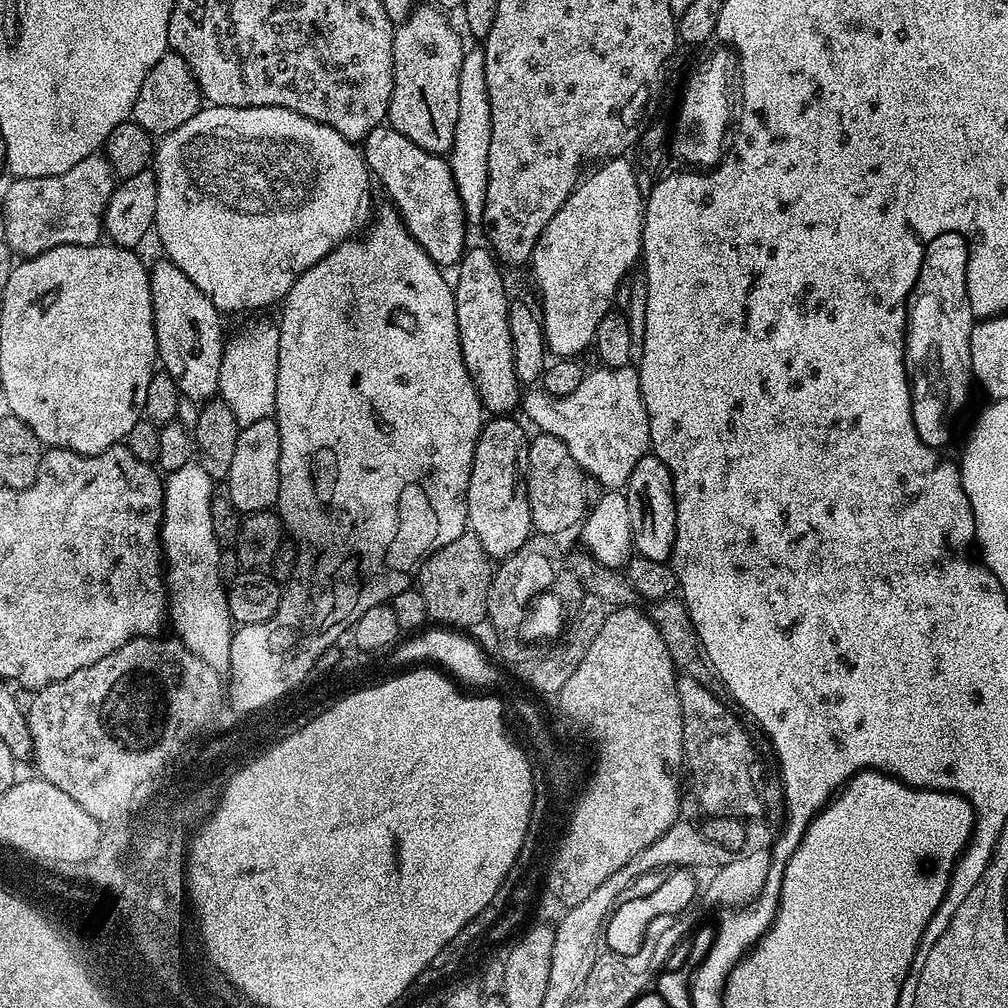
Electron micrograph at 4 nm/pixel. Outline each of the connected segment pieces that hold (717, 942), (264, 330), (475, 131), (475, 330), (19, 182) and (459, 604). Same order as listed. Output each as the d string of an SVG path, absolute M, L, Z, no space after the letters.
M770 874L770 878L766 878L766 886L762 886L760 893L751 897L739 910L733 911L736 913L724 925L716 928L712 948L692 975L692 981L696 983L696 1000L692 1004L700 1004L700 996L708 996L708 992L724 992L728 978L723 976L723 971L731 968L733 960L736 960L740 952L744 951L746 942L762 938L768 933L778 914L783 877L782 874Z
M252 324L225 343L218 396L230 406L241 428L250 426L250 422L273 419L278 394L279 333L280 329L275 325Z
M472 46L467 49L462 58L458 98L460 113L456 137L452 143L450 163L452 173L458 186L458 194L464 203L464 216L469 225L484 224L484 207L486 206L486 186L488 185L488 159L490 158L490 98L486 90L486 62L484 49Z
M469 247L454 272L456 321L462 358L485 413L512 414L521 403L522 385L514 370L514 346L508 321L510 295L504 289L501 265L495 255L484 248Z
M107 155L87 156L66 174L42 178L17 177L7 188L2 202L4 232L2 238L15 255L37 256L58 246L86 246L102 240L102 219L118 177Z
M465 530L450 546L442 546L433 552L419 565L418 587L422 598L426 598L426 610L433 621L444 626L451 626L456 630L472 630L475 624L484 624L488 614L488 595L494 575L493 561L482 548L482 542L470 530Z

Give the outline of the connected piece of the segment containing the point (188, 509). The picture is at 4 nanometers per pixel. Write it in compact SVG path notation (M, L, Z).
M198 462L182 466L167 473L164 480L164 517L160 527L160 547L166 561L166 591L170 609L170 624L176 627L175 635L195 653L204 656L208 663L220 668L227 664L228 633L233 630L232 615L228 609L225 581L218 574L218 558L222 546L214 538L214 525L210 522L210 506L214 495L214 482Z

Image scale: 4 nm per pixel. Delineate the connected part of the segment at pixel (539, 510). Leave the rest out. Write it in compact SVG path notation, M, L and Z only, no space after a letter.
M546 432L528 442L528 501L533 529L544 536L560 536L579 525L589 511L582 482L586 473L574 460L566 444Z

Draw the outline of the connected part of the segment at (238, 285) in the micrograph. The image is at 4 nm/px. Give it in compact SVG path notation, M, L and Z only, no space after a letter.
M201 107L200 112L194 114L194 118L190 118L190 122L182 122L178 130L168 133L155 145L154 171L158 186L154 236L160 239L160 244L164 247L163 255L170 262L174 262L174 266L178 266L178 270L182 270L182 274L186 274L186 278L190 278L190 282L194 282L194 286L198 286L198 290L202 290L202 294L206 294L206 298L210 298L210 302L214 302L214 306L222 314L244 312L247 308L268 308L271 304L279 305L290 290L290 286L294 286L300 273L310 270L310 266L326 258L326 254L357 231L355 228L359 226L363 216L371 217L374 212L373 181L370 179L368 166L364 163L361 149L353 141L342 138L338 130L285 108Z

